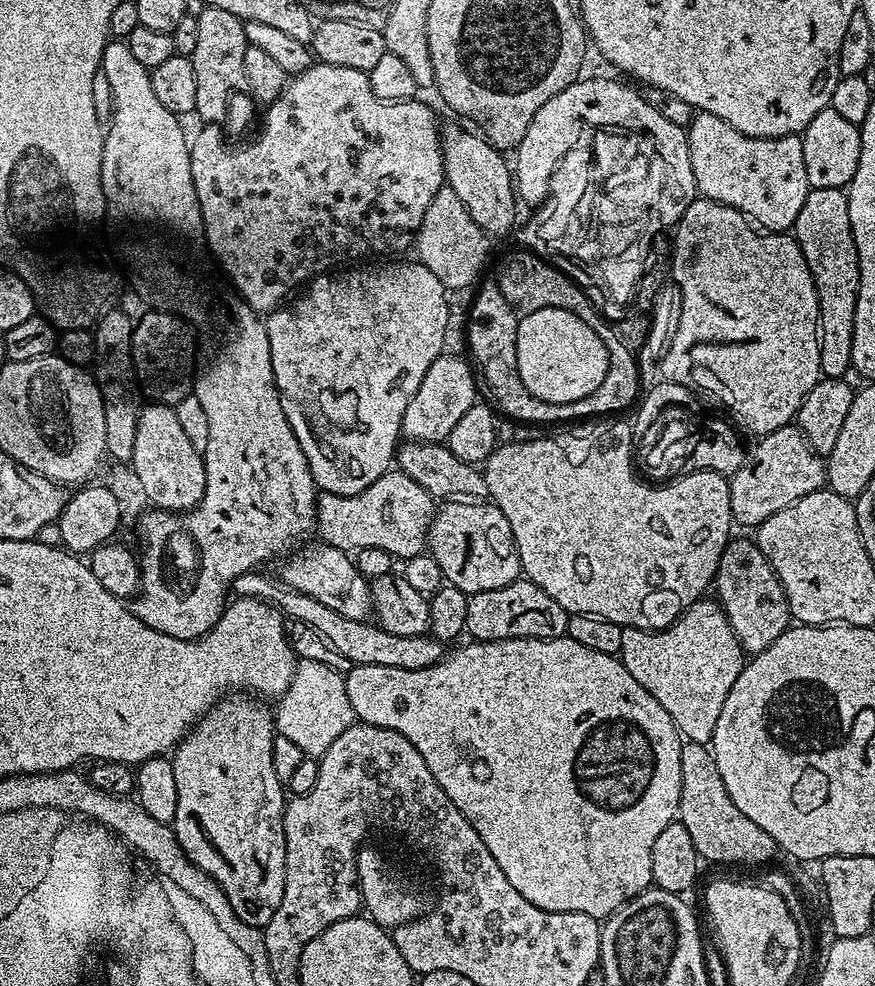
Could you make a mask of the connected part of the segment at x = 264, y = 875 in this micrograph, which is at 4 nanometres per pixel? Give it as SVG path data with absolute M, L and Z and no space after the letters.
M225 698L207 716L201 716L176 745L170 759L178 786L178 814L174 831L189 862L211 876L236 917L252 928L264 929L282 902L286 838L284 837L285 785L274 774L272 744L277 738L273 713L252 700Z

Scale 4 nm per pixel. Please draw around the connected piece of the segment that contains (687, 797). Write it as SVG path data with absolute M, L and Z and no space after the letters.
M685 743L680 750L682 758L682 794L680 795L679 823L686 826L690 838L696 847L696 853L705 861L713 860L716 864L768 864L778 849L774 838L754 826L738 806L726 794L722 774L714 762L709 745Z

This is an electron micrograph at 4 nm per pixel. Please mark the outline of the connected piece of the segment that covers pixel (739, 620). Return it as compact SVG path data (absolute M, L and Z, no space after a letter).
M729 539L720 559L714 581L715 599L724 609L726 618L744 647L745 653L755 654L766 650L779 635L790 627L788 599L784 587L755 539Z

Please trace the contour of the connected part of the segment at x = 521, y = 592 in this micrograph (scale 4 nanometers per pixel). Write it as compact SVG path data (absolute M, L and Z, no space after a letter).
M521 578L510 582L510 586L498 586L498 590L482 590L469 595L466 606L464 632L473 641L509 640L510 638L538 638L539 640L557 640L568 635L570 613L546 590L534 586L534 582Z

